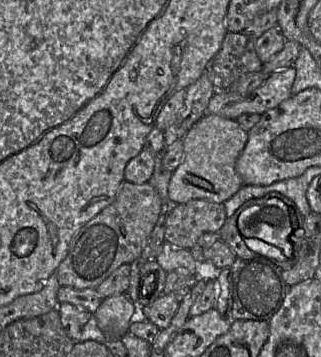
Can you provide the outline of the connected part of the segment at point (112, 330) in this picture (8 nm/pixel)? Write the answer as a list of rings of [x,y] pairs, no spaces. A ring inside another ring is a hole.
[[[117,294],[103,299],[94,317],[107,340],[121,339],[128,333],[131,318],[139,307],[127,294]]]

